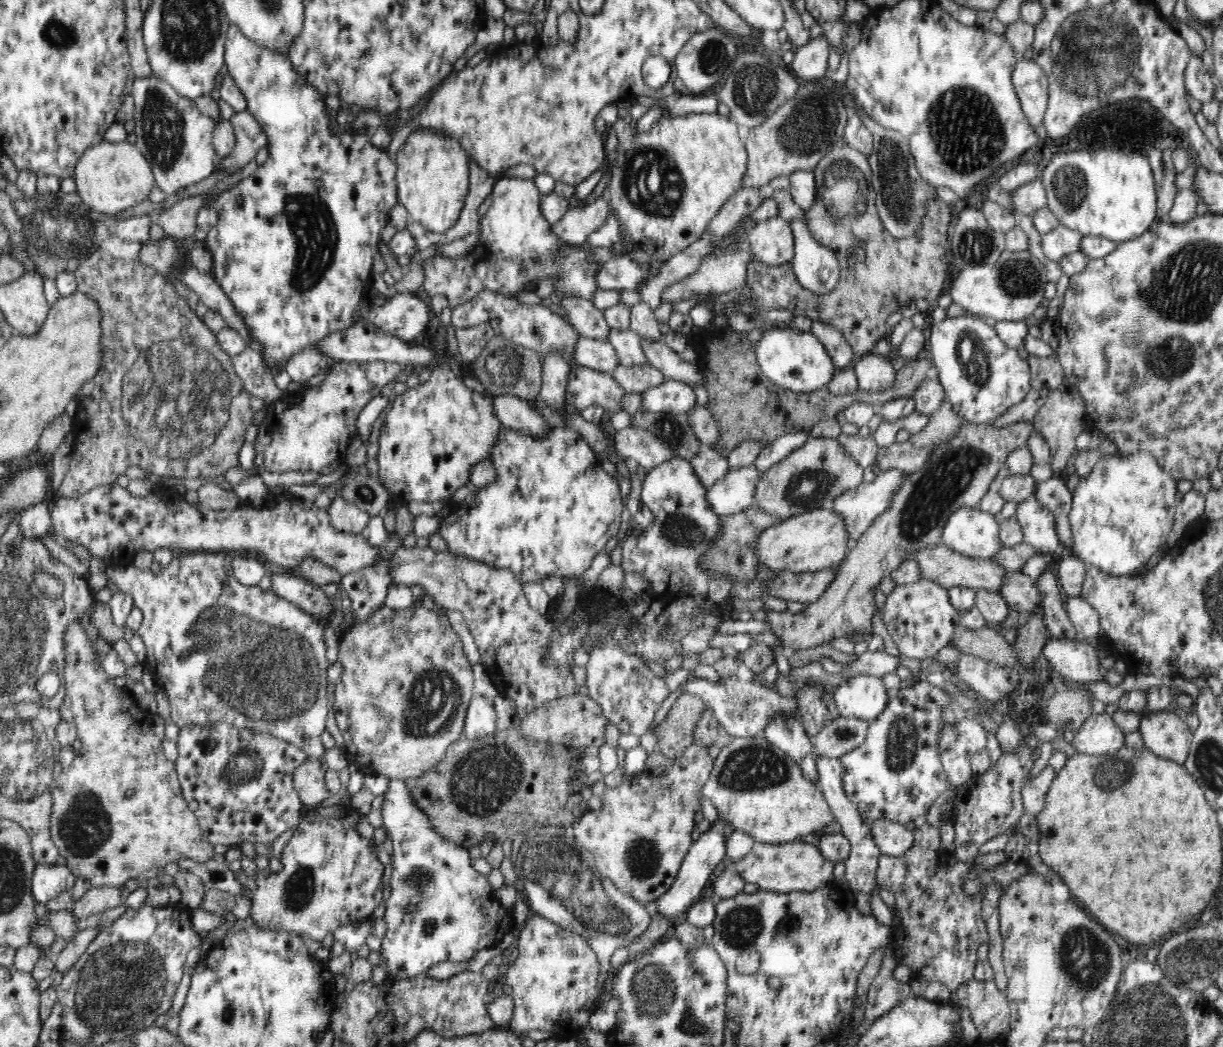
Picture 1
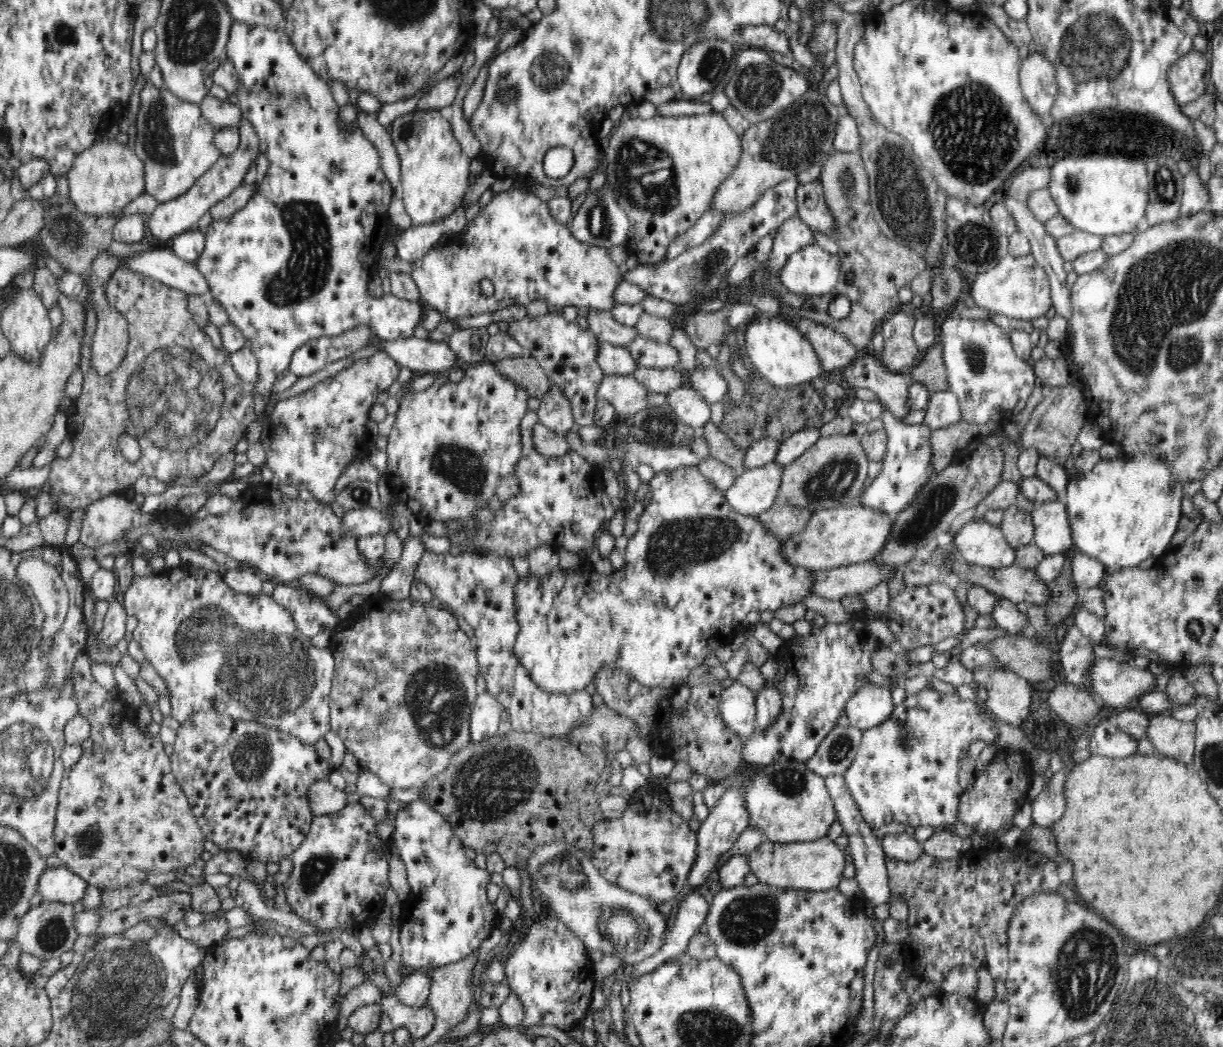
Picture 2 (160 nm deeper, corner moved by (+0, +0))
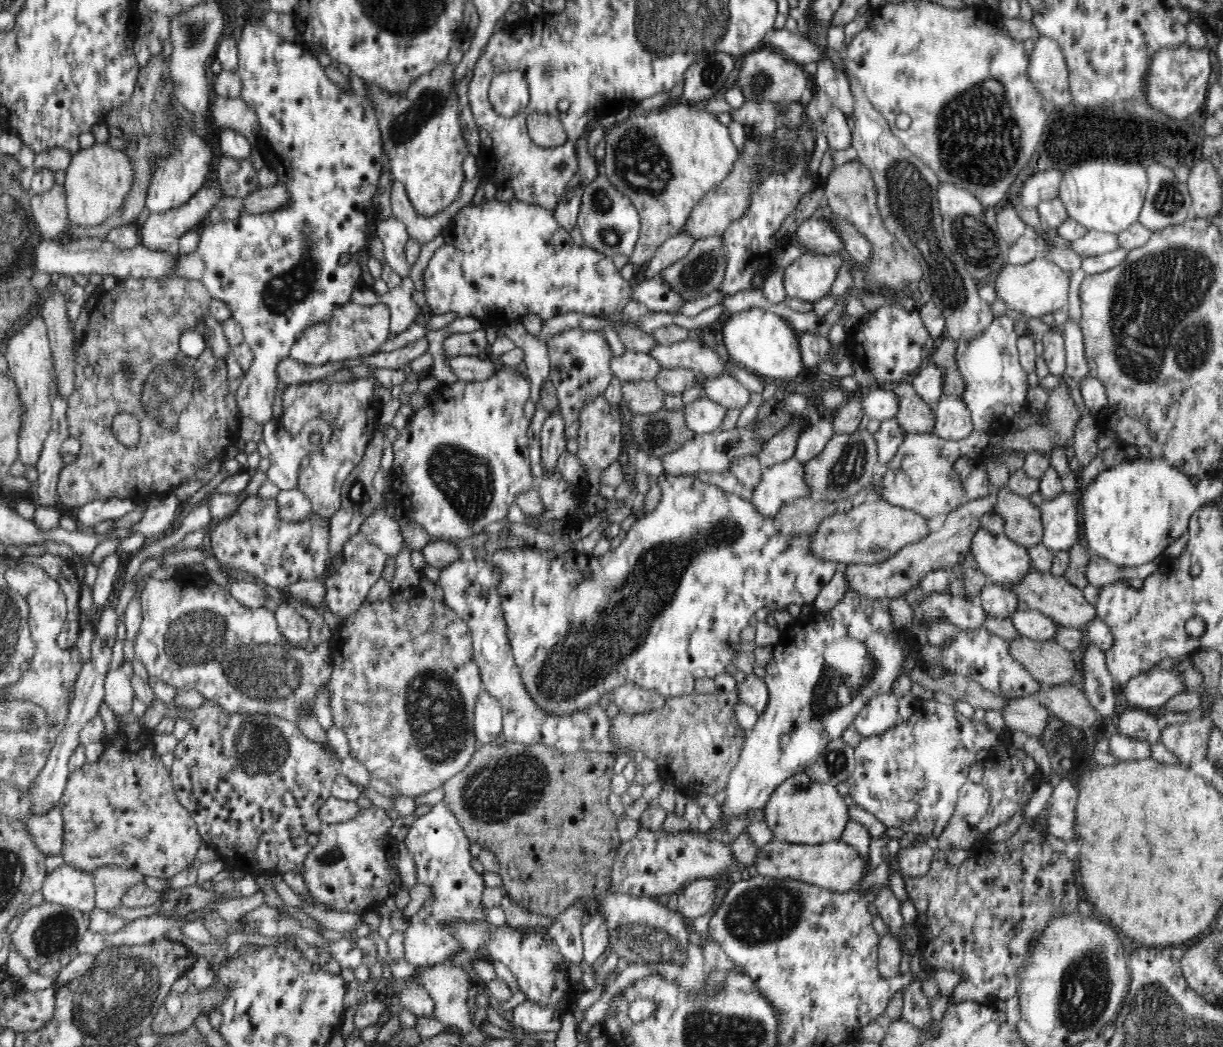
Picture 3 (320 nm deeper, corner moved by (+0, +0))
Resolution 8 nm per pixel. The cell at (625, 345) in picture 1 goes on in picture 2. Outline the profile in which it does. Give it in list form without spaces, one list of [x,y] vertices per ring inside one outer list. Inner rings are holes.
[[[640,334],[630,342],[630,346],[627,348],[641,367],[675,369],[680,363],[680,355],[670,343],[657,343]]]

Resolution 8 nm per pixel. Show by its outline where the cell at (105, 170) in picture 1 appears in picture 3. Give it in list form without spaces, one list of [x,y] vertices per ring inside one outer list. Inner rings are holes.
[[[95,143],[74,154],[65,170],[63,184],[67,217],[76,227],[97,226],[113,216],[122,206],[133,183],[133,168],[123,151],[112,149],[107,143]]]

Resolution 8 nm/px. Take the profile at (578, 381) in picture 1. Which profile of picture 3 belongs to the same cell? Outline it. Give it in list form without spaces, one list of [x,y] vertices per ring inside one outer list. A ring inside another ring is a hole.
[[[636,380],[622,382],[622,404],[627,406],[632,414],[645,414],[655,417],[664,406],[664,396],[667,394],[654,381]]]

